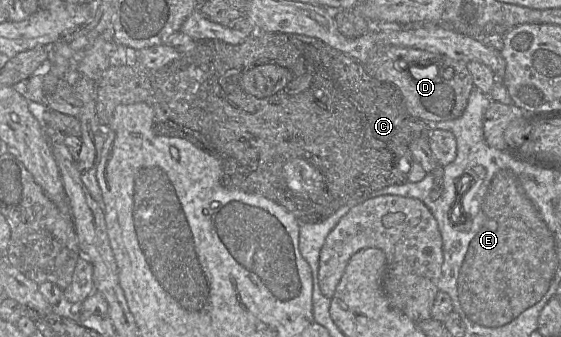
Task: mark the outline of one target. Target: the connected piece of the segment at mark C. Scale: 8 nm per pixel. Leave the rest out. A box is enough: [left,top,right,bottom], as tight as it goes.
[146,32,429,226]

